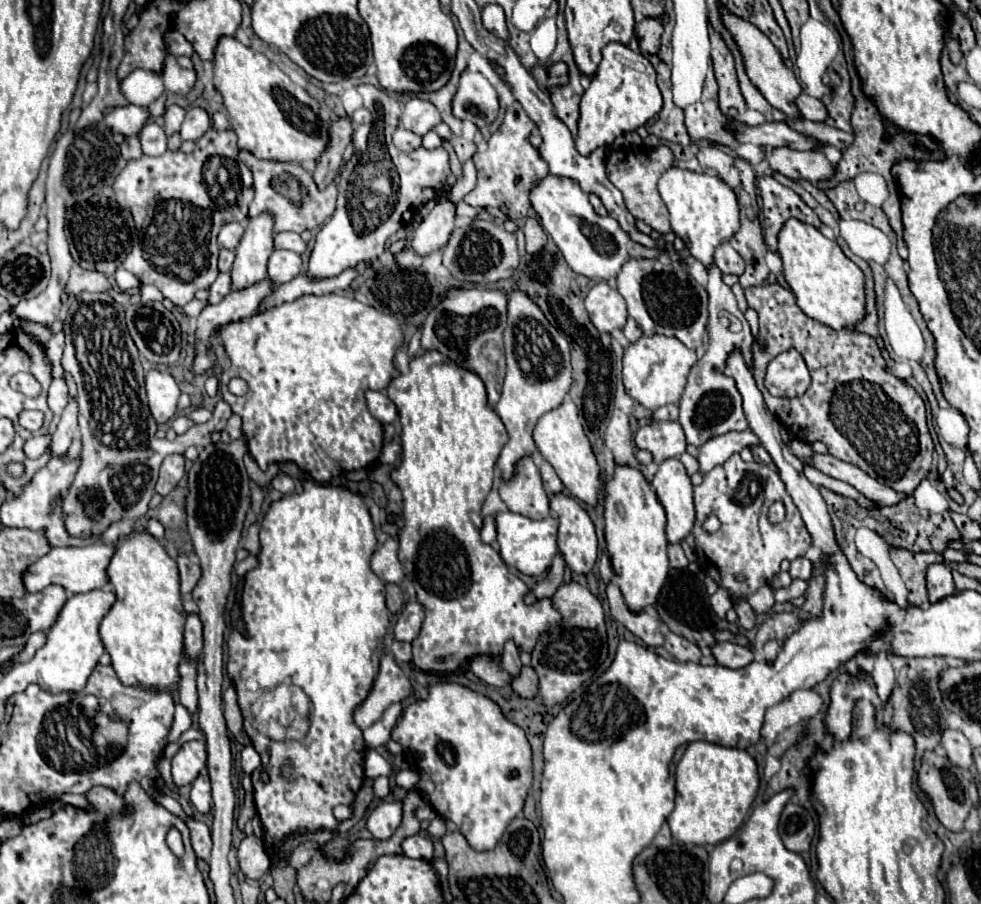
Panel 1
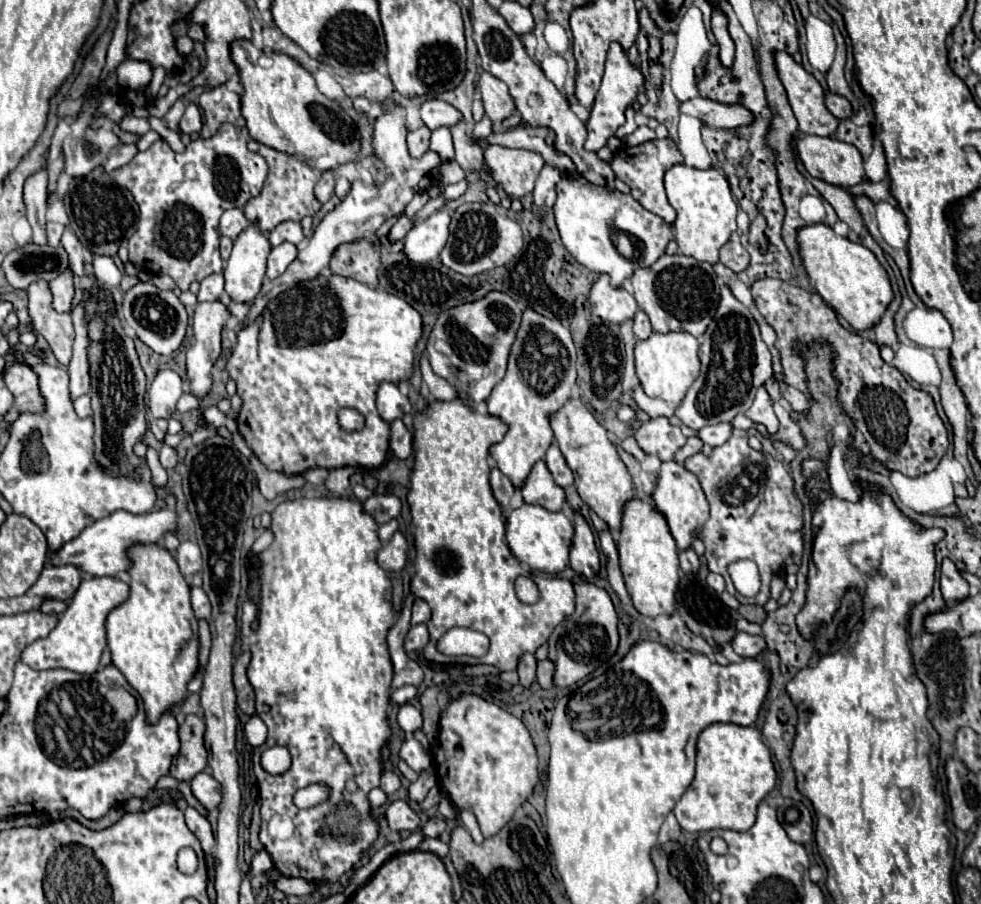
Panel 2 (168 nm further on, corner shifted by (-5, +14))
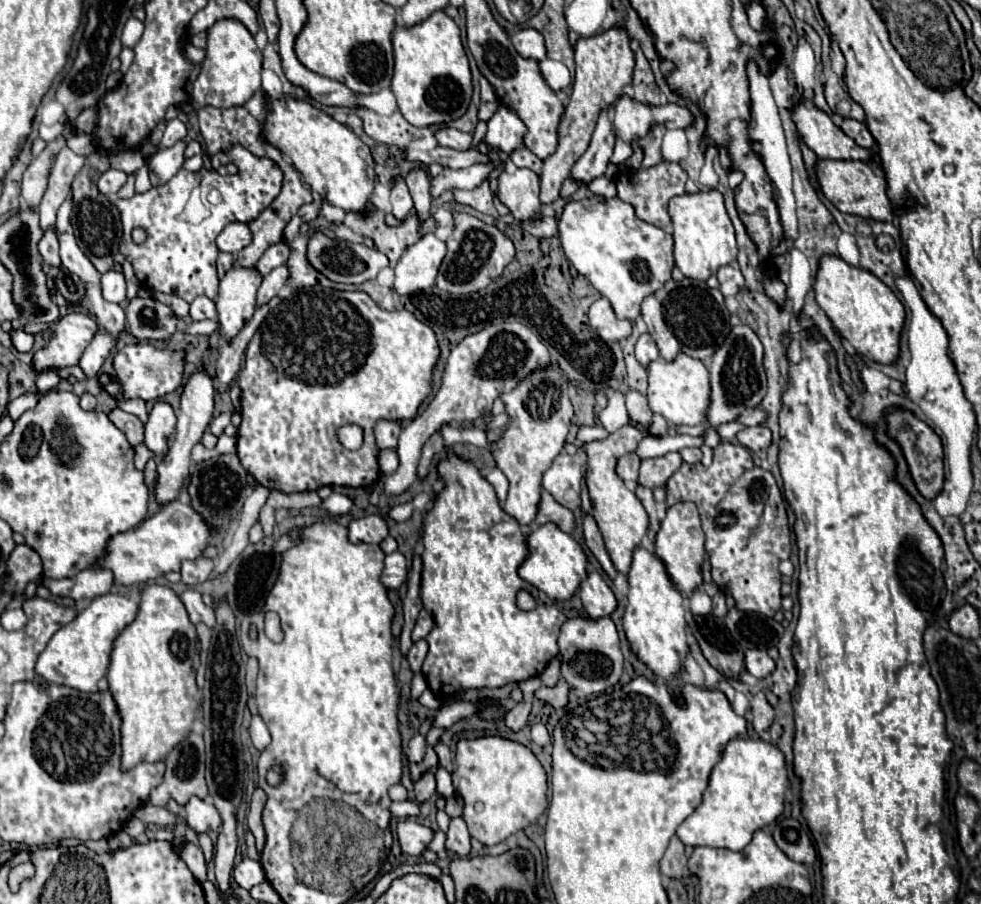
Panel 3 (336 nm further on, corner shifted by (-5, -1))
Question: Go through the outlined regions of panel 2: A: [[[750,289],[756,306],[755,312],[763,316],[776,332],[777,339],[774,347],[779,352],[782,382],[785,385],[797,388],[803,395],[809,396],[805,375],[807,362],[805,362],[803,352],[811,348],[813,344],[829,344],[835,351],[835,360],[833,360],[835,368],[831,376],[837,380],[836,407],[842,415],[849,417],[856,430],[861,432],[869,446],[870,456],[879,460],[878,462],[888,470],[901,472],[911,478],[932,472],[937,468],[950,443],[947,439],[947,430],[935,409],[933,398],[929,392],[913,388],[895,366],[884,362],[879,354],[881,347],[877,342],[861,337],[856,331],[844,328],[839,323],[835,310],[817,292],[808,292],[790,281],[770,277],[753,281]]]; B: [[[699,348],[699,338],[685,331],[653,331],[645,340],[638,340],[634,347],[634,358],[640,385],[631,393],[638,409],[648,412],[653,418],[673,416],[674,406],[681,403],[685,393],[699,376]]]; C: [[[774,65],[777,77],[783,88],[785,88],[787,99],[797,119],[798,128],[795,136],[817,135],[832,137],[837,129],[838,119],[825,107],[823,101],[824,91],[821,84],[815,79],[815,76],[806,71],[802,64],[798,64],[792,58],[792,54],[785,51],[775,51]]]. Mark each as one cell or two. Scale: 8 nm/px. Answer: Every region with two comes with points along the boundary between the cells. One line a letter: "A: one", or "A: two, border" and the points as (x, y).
A: one
B: two, border (640, 384), (648, 395), (660, 398), (673, 406)
C: one

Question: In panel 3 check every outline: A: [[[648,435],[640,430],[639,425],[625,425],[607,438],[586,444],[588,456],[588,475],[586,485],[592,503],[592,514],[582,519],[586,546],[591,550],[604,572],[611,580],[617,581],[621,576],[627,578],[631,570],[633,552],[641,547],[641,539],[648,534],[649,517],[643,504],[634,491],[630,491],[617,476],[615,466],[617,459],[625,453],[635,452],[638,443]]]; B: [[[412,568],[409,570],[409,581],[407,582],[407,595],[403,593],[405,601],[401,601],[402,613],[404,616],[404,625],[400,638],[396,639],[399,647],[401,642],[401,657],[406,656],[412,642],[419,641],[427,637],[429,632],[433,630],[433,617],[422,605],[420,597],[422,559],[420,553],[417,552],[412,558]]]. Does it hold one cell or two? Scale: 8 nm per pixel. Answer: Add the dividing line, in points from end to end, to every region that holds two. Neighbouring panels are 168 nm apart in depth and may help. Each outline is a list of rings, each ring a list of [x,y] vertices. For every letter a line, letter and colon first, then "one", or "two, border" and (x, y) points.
A: two, border (592, 514), (591, 516), (600, 531), (606, 553), (614, 569), (620, 575)
B: two, border (423, 607), (415, 619), (414, 627), (410, 634), (412, 641)

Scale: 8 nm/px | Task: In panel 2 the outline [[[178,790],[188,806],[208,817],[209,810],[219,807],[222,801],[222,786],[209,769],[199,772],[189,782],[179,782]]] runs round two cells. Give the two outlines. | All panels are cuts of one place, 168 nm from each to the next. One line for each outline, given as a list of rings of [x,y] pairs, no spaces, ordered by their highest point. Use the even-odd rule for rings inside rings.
[[[209,769],[199,772],[190,780],[190,789],[206,810],[219,807],[222,801],[222,786]]]
[[[179,782],[176,790],[178,790],[181,793],[188,806],[195,808],[197,812],[199,812],[201,815],[207,818],[209,811],[206,810],[206,808],[204,808],[203,805],[199,803],[199,800],[197,800],[197,798],[194,797],[194,794],[192,794],[193,792],[190,789],[190,785],[191,784],[189,782]]]

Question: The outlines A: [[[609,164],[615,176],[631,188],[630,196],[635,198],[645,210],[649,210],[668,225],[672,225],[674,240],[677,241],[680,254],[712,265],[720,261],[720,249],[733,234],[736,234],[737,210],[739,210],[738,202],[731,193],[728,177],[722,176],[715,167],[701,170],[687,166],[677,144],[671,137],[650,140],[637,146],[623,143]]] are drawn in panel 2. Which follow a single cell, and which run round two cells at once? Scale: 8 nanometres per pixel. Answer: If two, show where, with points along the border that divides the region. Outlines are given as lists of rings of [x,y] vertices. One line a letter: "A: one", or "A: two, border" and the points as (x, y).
A: two, border (683, 163), (675, 163), (663, 175), (665, 195), (675, 213), (675, 219), (672, 224)

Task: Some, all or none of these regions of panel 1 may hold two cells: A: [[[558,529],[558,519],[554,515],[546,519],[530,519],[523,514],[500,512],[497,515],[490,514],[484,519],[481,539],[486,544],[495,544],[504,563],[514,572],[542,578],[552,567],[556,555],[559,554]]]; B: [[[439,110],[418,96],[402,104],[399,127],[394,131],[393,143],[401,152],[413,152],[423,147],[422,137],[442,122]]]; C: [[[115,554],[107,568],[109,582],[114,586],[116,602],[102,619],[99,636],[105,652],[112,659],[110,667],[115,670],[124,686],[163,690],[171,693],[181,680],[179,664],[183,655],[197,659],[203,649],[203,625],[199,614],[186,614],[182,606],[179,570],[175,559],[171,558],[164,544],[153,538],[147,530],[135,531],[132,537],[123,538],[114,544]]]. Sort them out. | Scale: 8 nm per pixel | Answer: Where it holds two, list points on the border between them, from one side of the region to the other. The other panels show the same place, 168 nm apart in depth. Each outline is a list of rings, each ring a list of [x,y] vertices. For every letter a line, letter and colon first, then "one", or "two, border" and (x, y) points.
A: two, border (495, 515), (496, 530), (495, 544)
B: two, border (399, 126), (401, 125), (421, 137)
C: two, border (187, 614), (183, 629), (184, 654)

